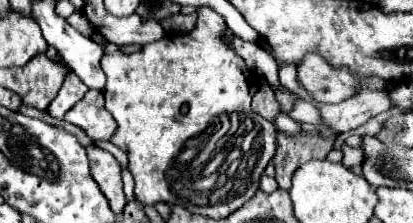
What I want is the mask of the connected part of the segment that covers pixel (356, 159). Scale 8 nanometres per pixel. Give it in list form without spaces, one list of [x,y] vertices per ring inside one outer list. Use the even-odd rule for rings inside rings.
[[[343,146],[343,164],[347,168],[353,168],[353,166],[361,166],[363,160],[365,160],[365,152],[361,148],[351,148],[351,146]]]

